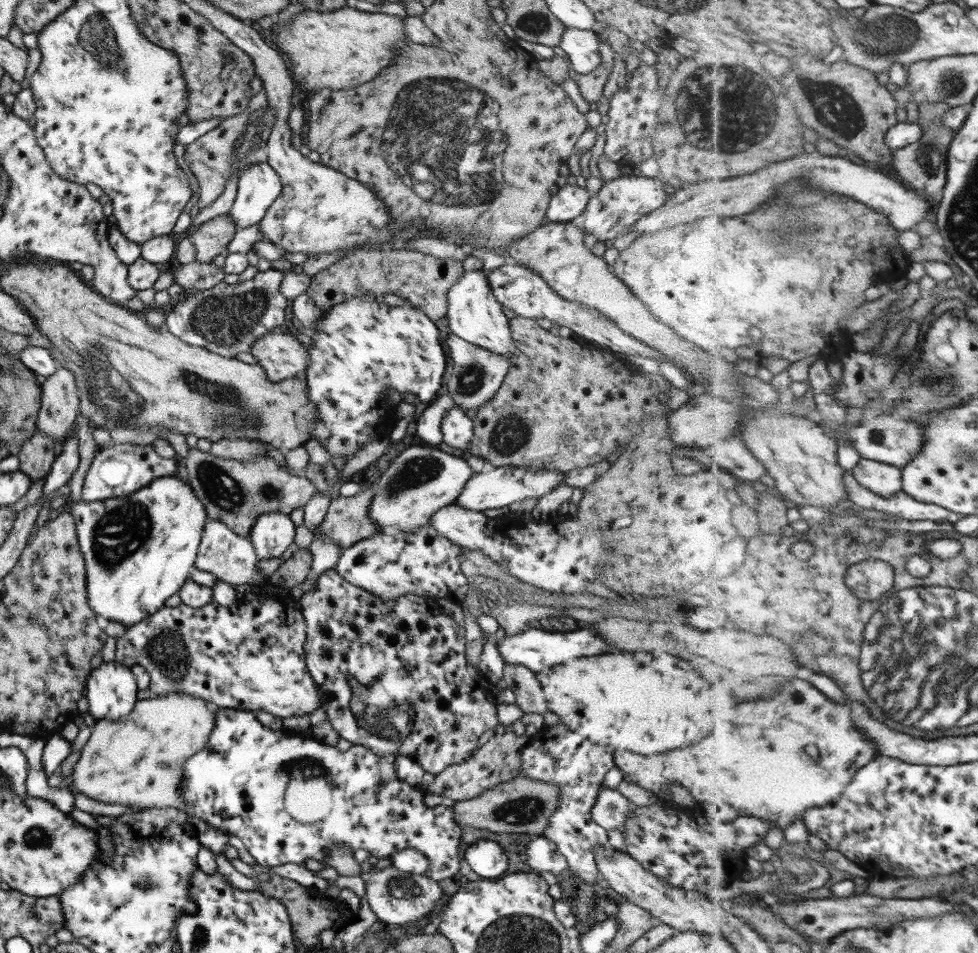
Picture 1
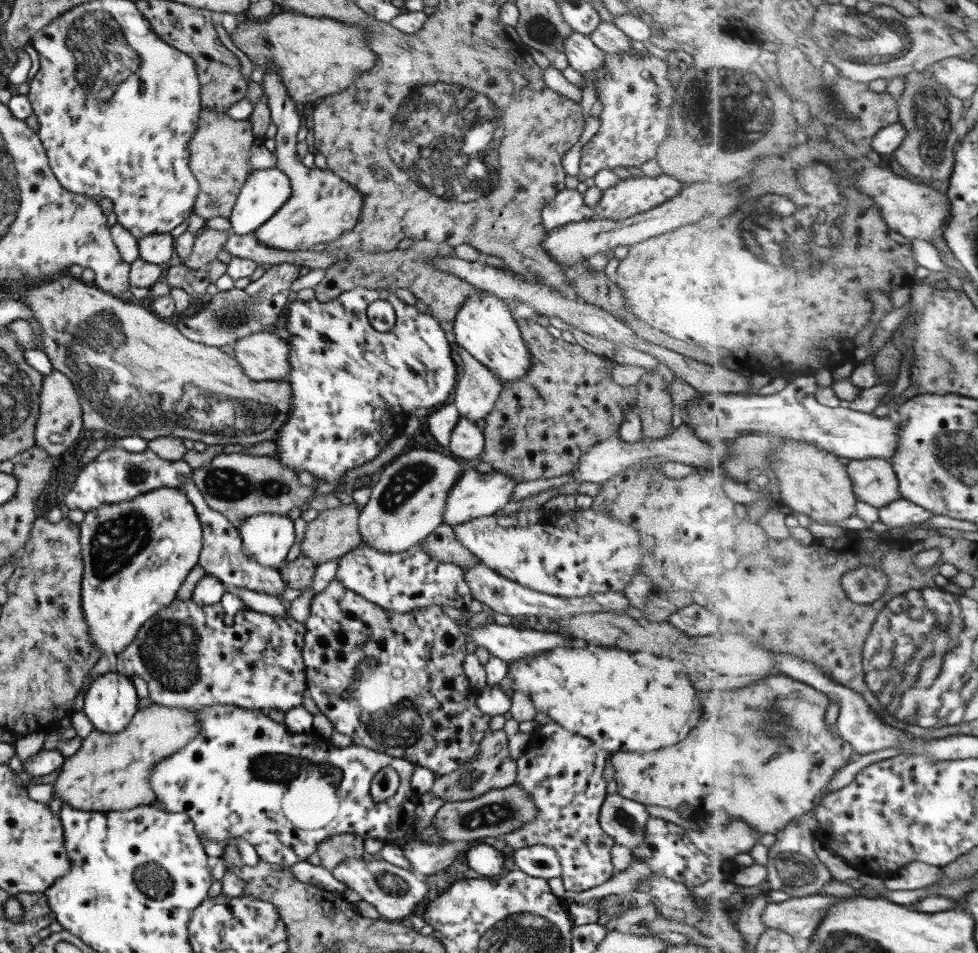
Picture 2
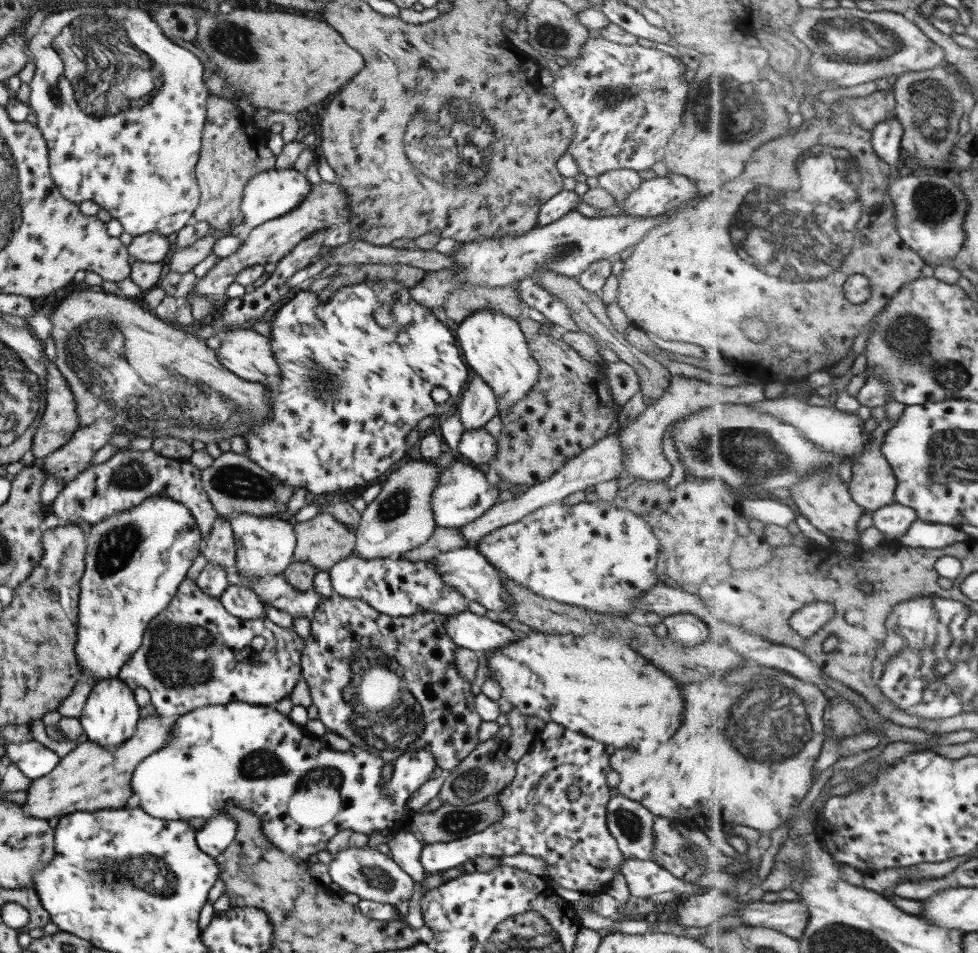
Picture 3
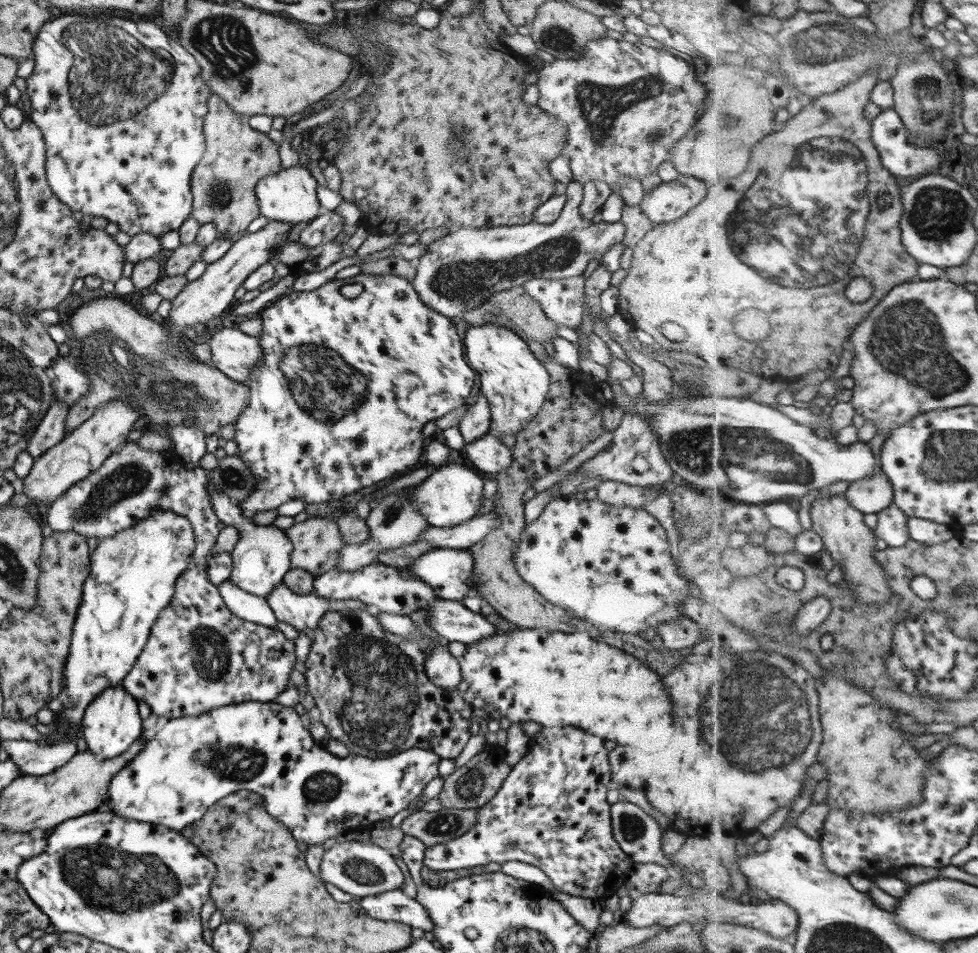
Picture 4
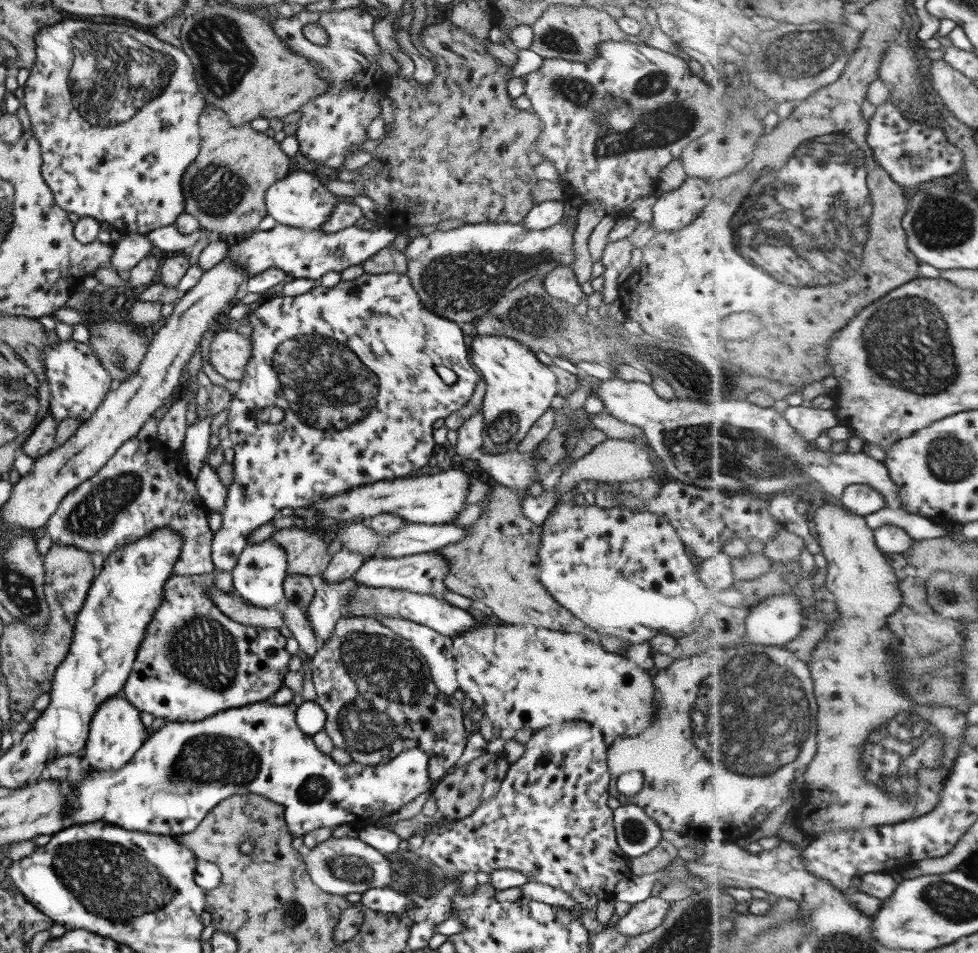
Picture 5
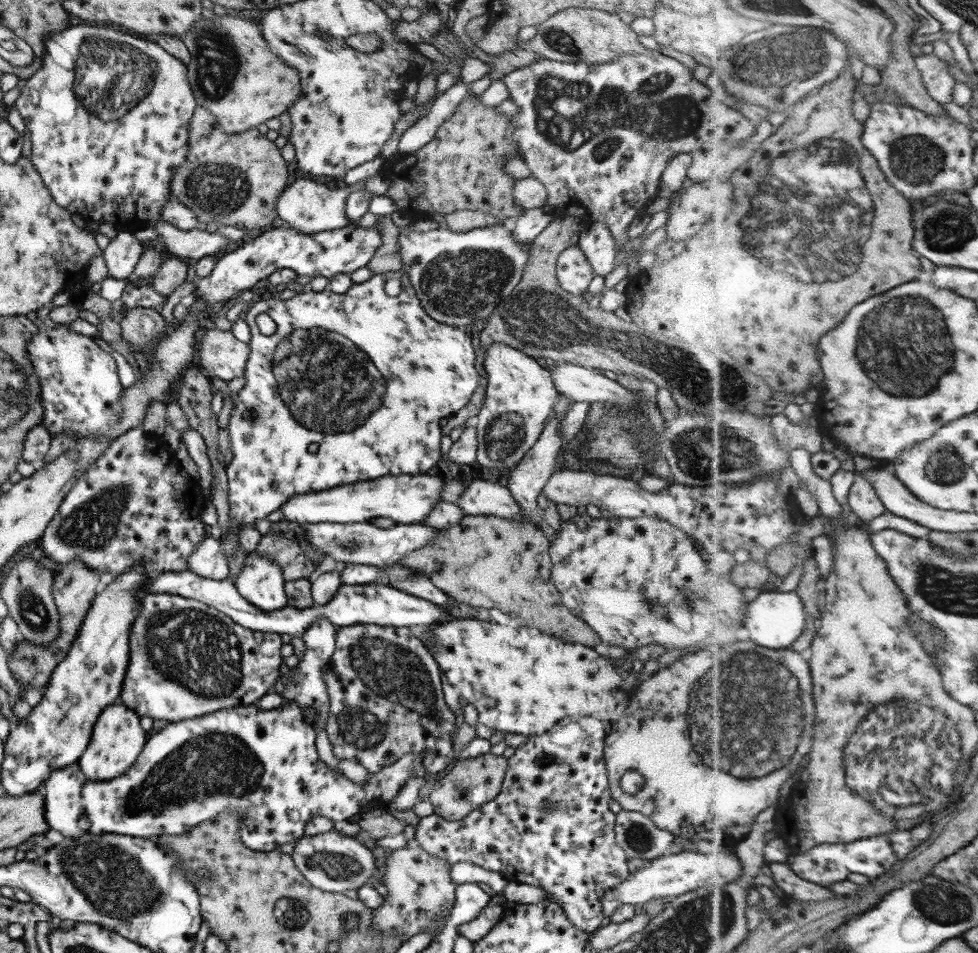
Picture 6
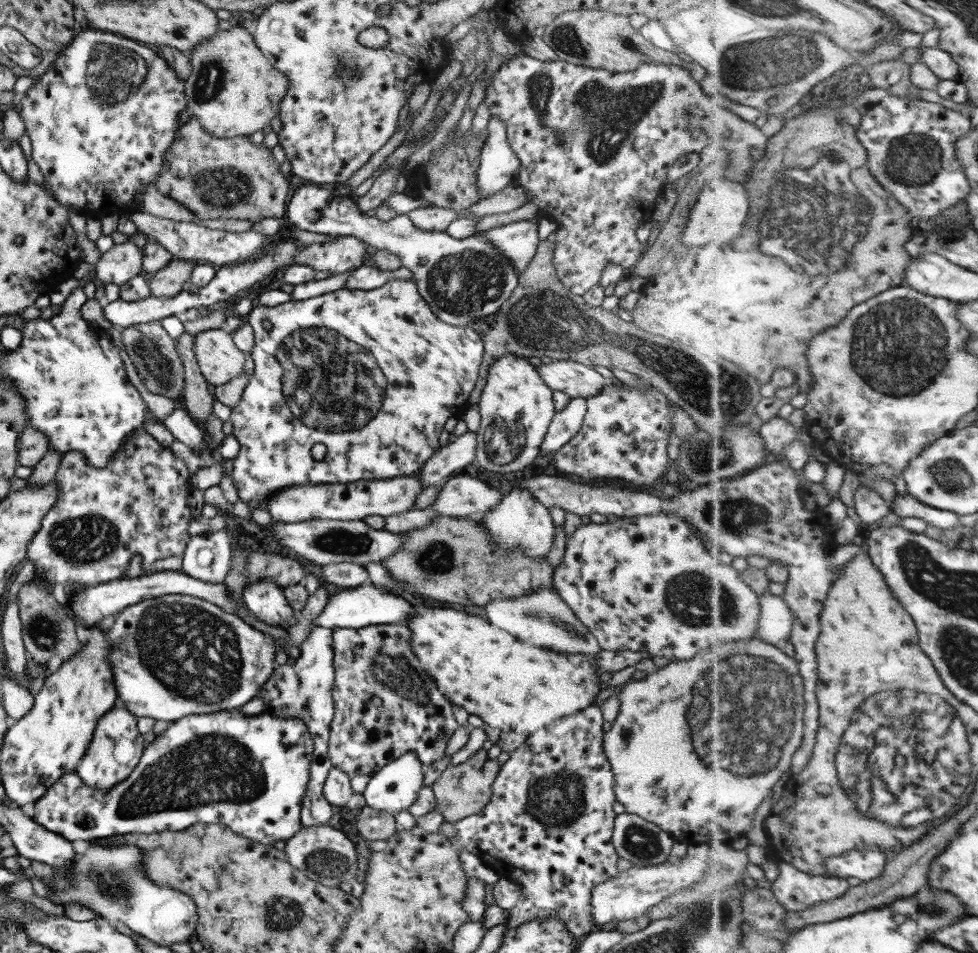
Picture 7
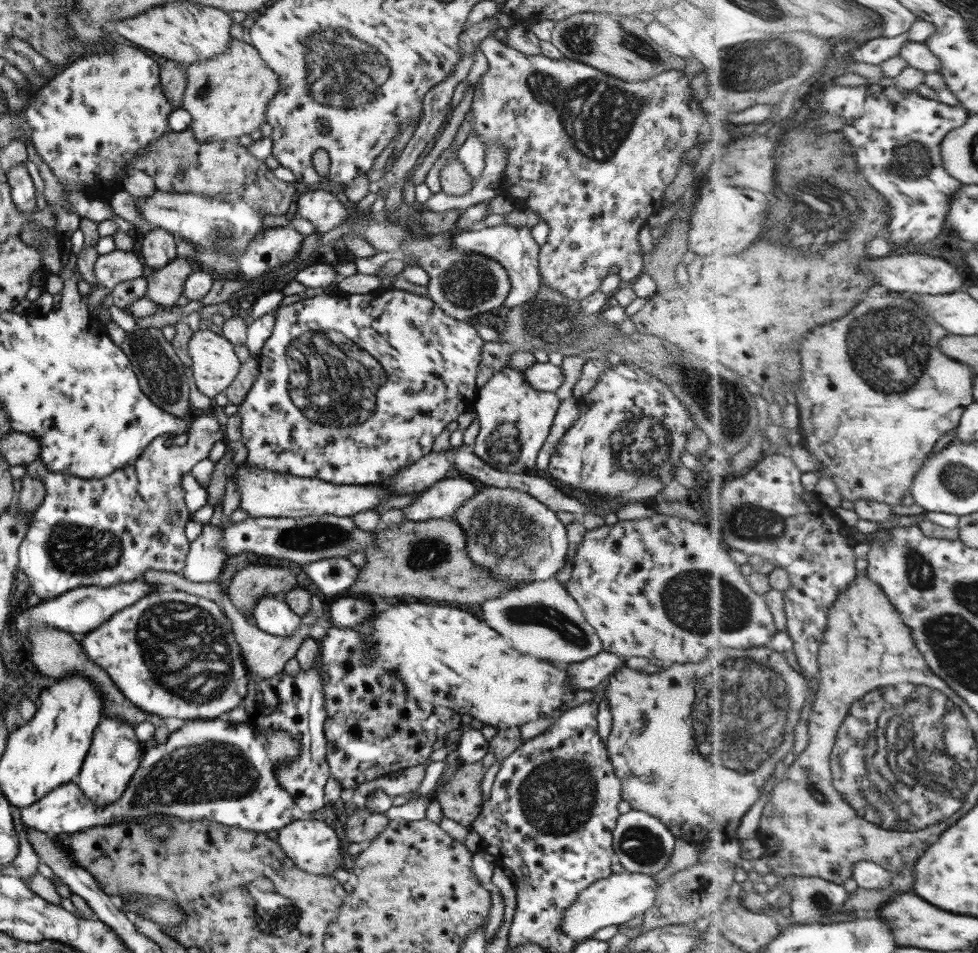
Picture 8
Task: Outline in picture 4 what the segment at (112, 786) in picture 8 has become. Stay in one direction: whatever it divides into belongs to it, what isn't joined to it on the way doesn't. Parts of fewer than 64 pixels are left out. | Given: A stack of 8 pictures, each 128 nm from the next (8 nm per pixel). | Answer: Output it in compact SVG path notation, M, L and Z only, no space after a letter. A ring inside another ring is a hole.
M114 685L97 694L84 710L81 718L82 740L96 759L115 758L140 738L141 721L136 700L121 686Z

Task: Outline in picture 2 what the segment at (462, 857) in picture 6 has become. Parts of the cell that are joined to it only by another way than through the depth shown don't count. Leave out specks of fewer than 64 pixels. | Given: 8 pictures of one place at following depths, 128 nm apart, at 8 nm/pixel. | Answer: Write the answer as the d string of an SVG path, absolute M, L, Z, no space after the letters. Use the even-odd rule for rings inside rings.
M549 720L533 729L525 751L516 760L515 783L529 794L537 813L531 821L501 835L501 840L511 850L535 844L553 848L559 856L560 879L568 894L599 886L614 871L609 858L614 840L601 830L597 821L607 790L603 779L607 755L608 751L595 746L591 740ZM413 840L404 843L401 851L407 857L412 872L425 878L447 868L455 858L458 858L459 852L465 852L465 844L466 841L463 840L448 843L423 843Z

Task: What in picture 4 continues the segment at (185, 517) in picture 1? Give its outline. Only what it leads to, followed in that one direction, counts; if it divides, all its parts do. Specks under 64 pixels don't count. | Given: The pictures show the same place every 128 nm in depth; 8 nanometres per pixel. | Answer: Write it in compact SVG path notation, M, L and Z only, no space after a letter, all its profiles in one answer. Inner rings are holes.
M171 510L153 511L142 522L136 523L128 530L100 540L89 554L89 574L83 581L81 603L72 626L67 661L63 665L63 707L53 715L51 733L47 734L47 737L41 736L37 746L48 746L51 738L59 737L63 732L61 722L73 724L75 733L72 736L75 739L82 738L81 718L84 710L97 694L101 694L105 688L119 685L128 670L131 670L146 643L153 621L171 601L175 579L189 566L193 549L195 542L191 526L186 522L186 518L173 514Z

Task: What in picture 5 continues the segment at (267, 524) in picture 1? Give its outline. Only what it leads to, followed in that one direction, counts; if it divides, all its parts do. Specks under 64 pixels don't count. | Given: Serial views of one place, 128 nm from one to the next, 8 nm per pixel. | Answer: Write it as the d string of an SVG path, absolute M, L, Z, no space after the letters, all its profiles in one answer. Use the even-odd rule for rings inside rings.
M206 461L198 469L198 474L194 479L195 491L205 507L211 511L221 514L223 511L226 488L221 485L215 470ZM267 539L259 544L249 542L241 550L237 563L230 570L234 592L249 605L270 609L282 604L284 599L282 582L286 577L285 552L281 544L275 544Z

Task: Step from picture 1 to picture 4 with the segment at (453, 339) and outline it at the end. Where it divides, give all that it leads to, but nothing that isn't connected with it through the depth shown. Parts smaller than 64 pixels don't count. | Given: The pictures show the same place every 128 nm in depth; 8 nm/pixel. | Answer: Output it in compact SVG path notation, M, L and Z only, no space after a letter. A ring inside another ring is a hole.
M477 391L477 398L471 402L470 406L467 406L467 410L463 412L463 416L461 416L461 420L457 424L459 434L463 438L463 444L469 444L469 442L473 442L487 433L490 422L487 400L485 400L485 396L481 392Z

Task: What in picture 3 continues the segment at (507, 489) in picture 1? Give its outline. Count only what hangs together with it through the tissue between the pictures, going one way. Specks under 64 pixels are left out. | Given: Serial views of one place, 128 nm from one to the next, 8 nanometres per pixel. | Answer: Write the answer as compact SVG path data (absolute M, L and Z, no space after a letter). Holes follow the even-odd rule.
M454 462L440 472L430 495L434 524L436 527L459 528L473 522L485 510L494 506L498 493L495 484L487 482L484 474L479 470L475 470L472 466L465 466L463 463Z

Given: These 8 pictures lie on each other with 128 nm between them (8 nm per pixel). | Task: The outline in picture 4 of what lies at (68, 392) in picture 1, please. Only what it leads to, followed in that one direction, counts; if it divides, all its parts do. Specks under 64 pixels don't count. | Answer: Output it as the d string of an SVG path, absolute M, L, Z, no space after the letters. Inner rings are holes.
M53 396L39 424L29 434L25 451L33 460L40 457L47 449L57 445L67 434L65 427L67 411L69 411L69 407Z

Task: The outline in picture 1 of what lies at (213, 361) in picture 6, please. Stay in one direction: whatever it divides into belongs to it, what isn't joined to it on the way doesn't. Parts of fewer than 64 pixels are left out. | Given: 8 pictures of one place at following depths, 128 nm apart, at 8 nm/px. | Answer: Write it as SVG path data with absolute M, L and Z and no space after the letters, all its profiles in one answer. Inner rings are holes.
M279 330L267 332L255 339L249 352L257 366L265 370L269 382L302 377L307 365L307 348L293 334Z

